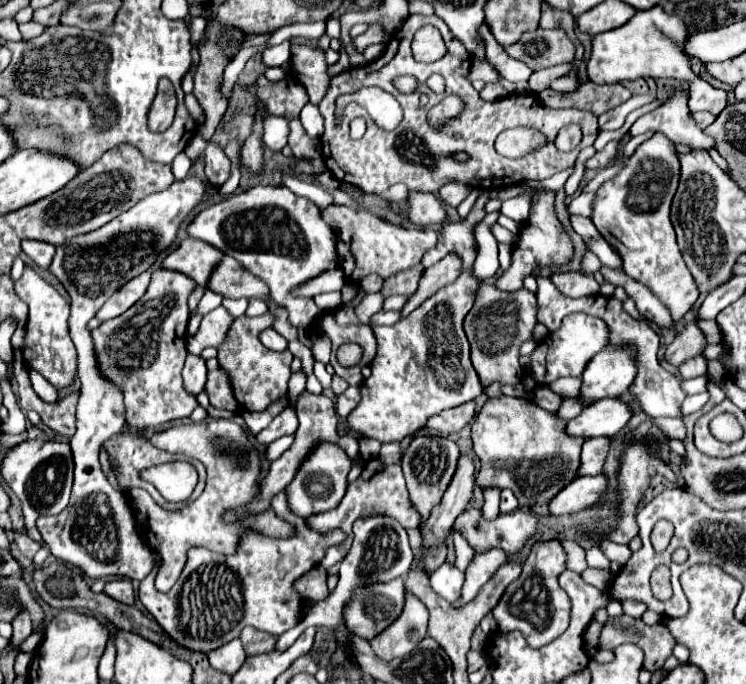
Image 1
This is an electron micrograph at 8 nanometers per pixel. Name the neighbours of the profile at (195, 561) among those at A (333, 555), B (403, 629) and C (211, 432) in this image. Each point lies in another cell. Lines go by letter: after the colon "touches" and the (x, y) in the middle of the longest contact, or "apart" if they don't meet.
A: touches (332, 546)
B: apart
C: touches (220, 552)

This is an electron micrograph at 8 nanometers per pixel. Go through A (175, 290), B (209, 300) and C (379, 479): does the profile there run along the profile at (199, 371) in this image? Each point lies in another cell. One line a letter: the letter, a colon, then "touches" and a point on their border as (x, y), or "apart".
A: touches (183, 379)
B: apart
C: apart

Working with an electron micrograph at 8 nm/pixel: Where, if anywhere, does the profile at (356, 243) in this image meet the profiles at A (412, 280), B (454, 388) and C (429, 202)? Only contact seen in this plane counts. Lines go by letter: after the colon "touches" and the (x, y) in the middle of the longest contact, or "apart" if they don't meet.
A: touches (402, 270)
B: touches (432, 246)
C: touches (421, 224)

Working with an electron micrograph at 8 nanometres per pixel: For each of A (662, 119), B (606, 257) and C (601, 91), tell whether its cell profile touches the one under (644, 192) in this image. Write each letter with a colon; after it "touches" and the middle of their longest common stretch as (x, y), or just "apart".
A: touches (665, 136)
B: touches (614, 251)
C: apart

